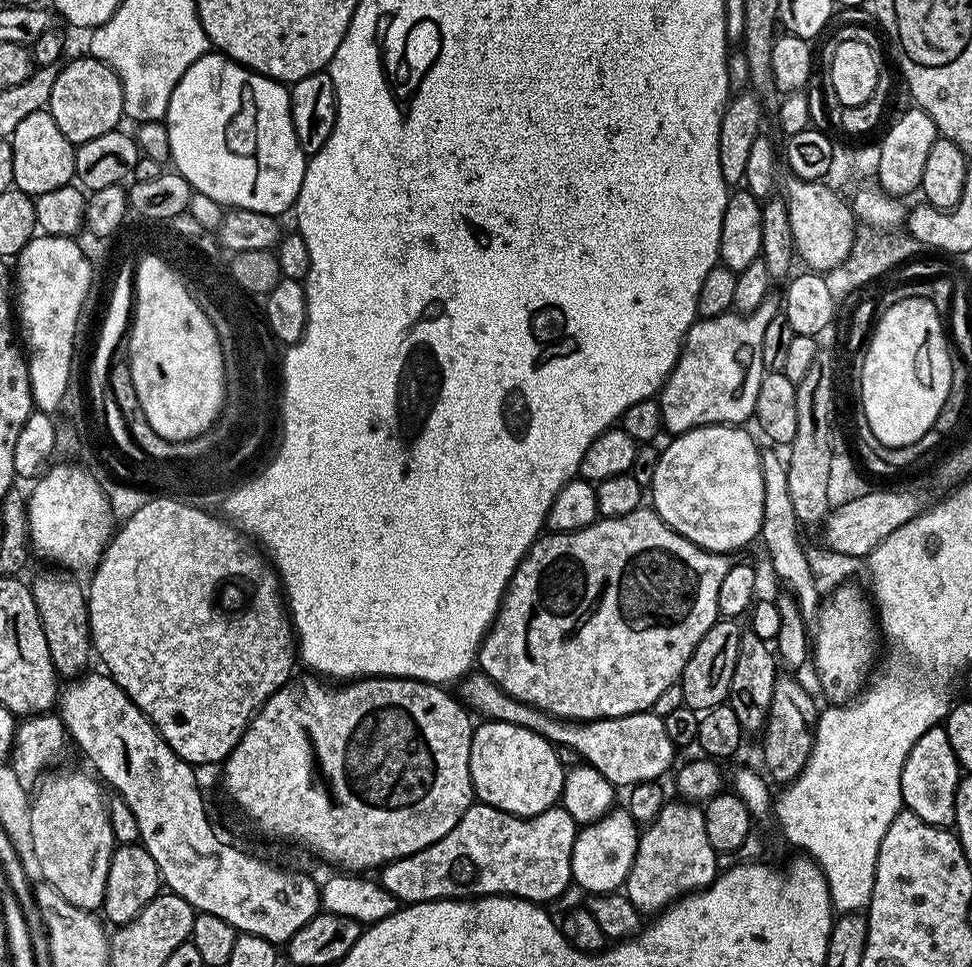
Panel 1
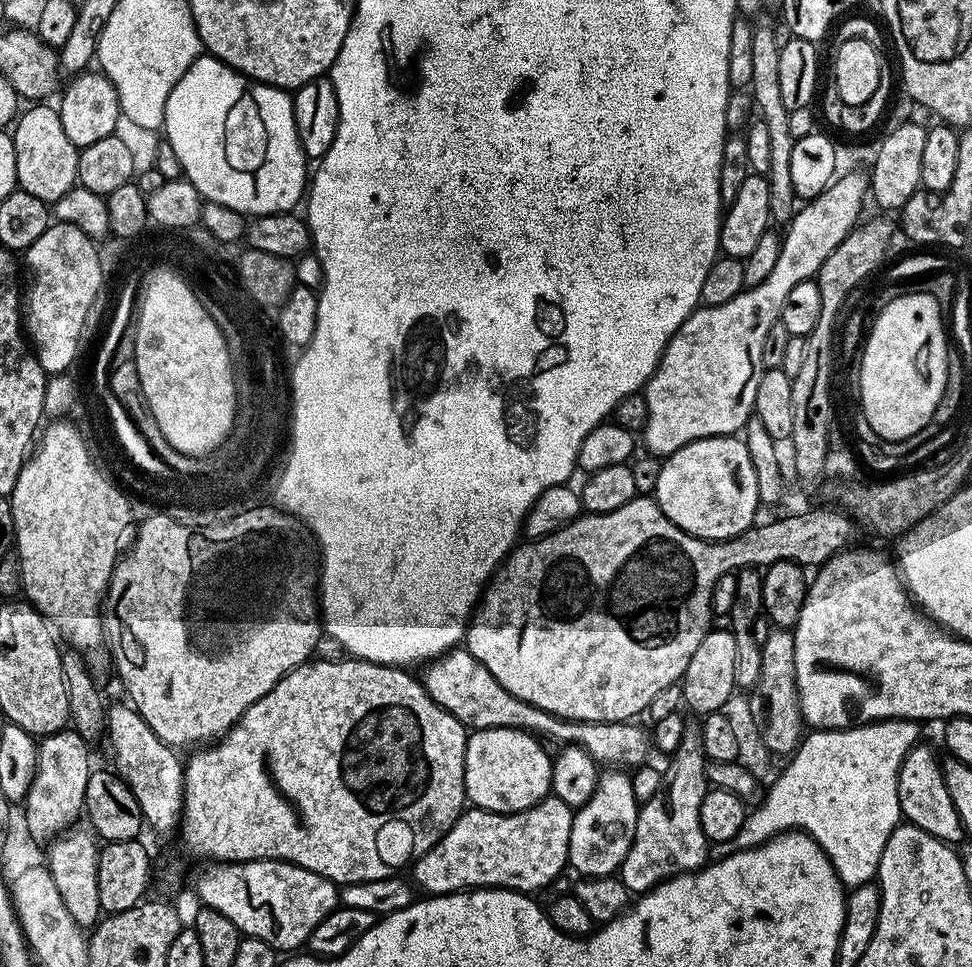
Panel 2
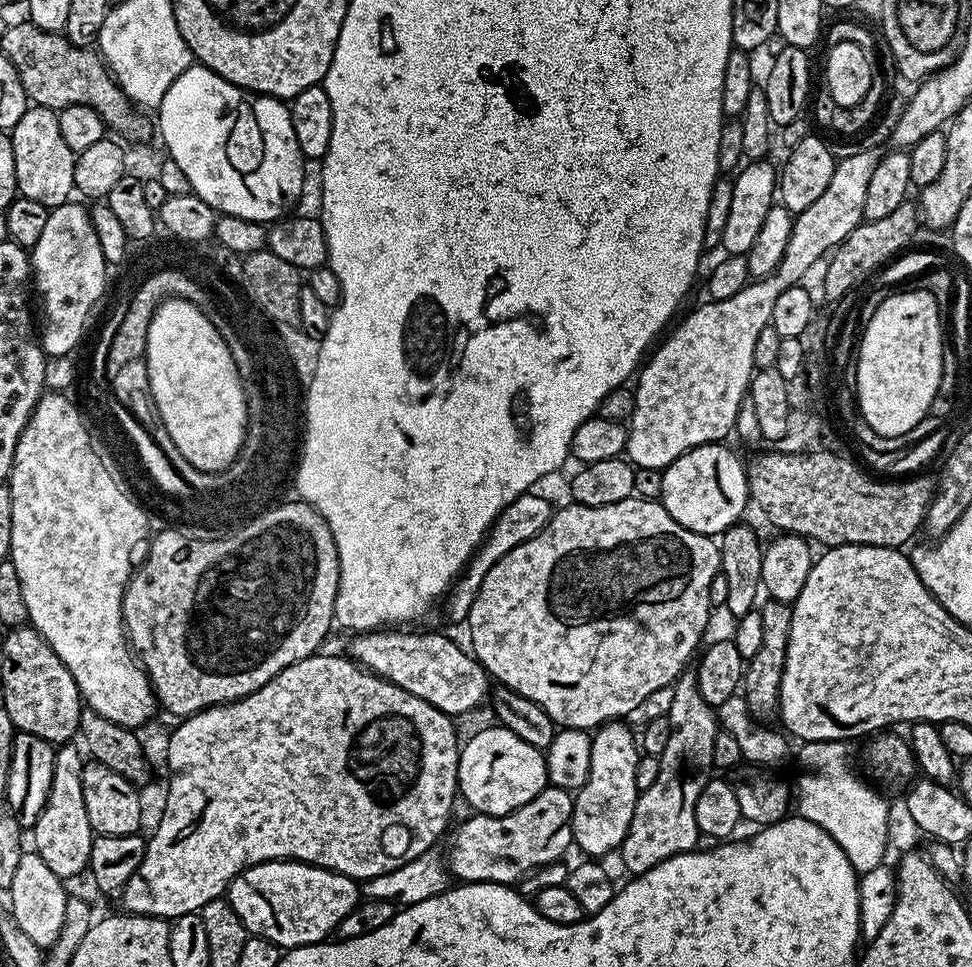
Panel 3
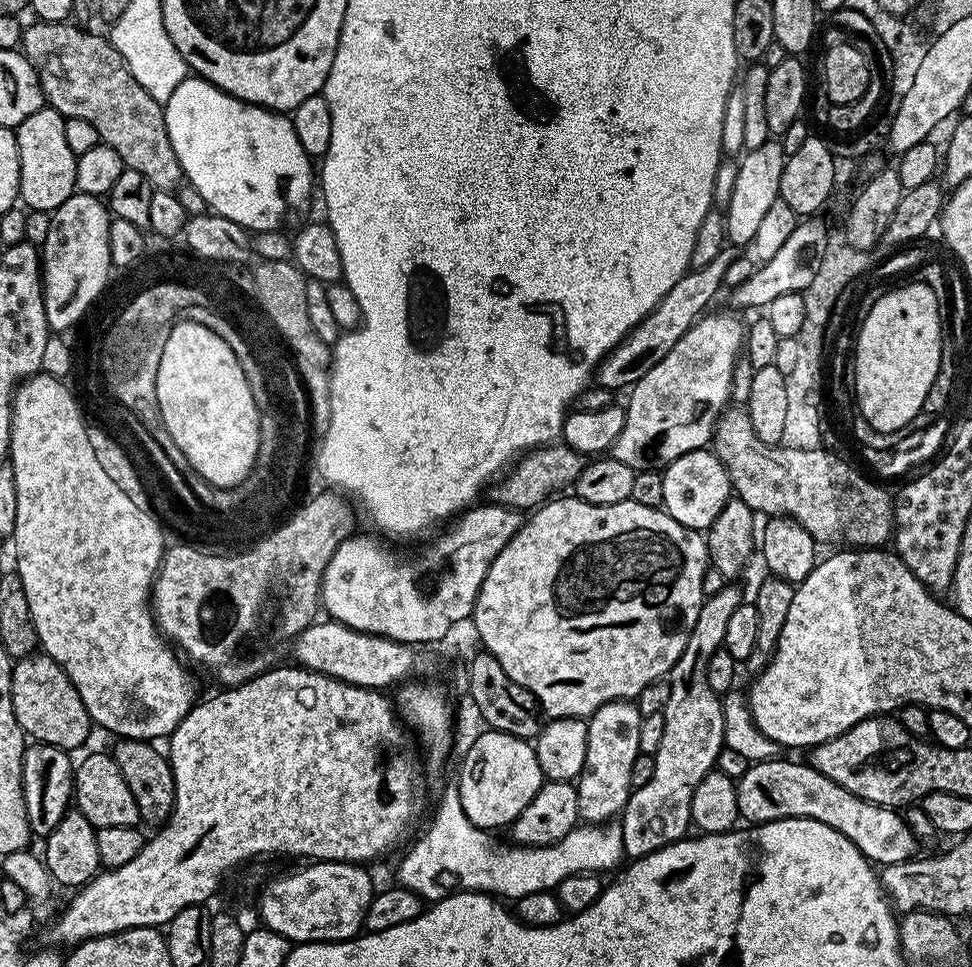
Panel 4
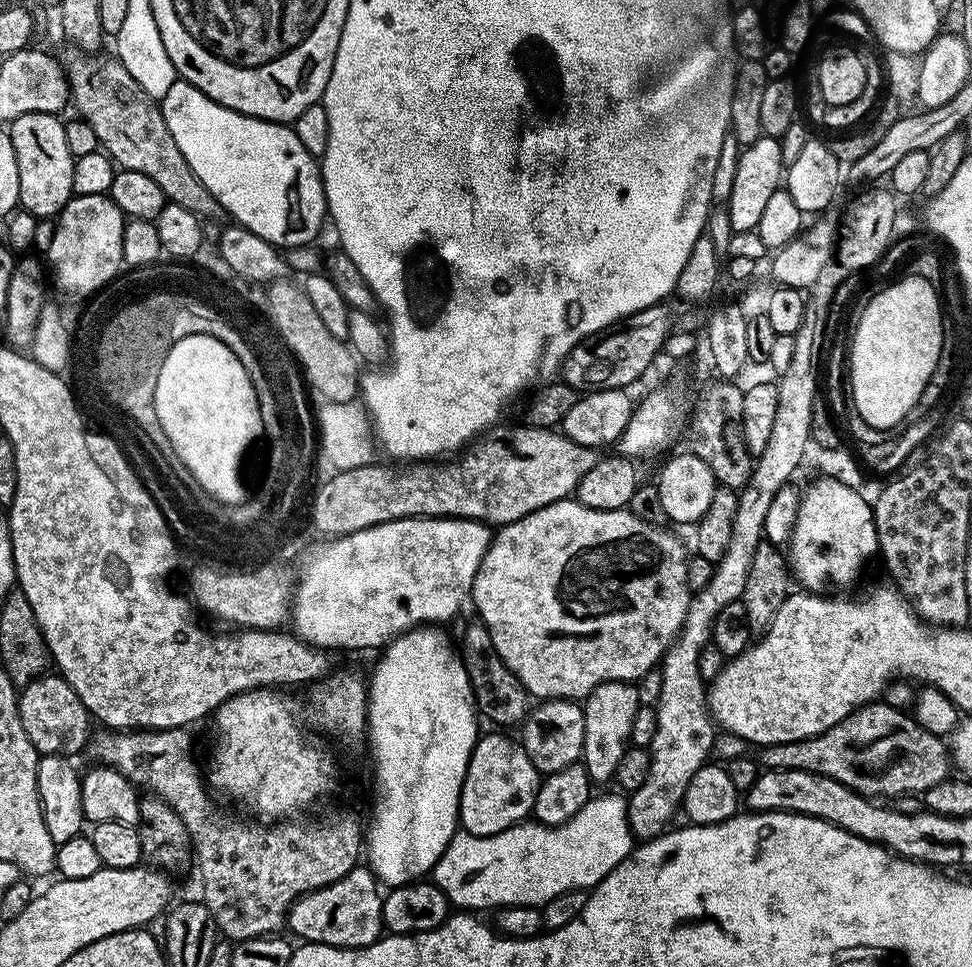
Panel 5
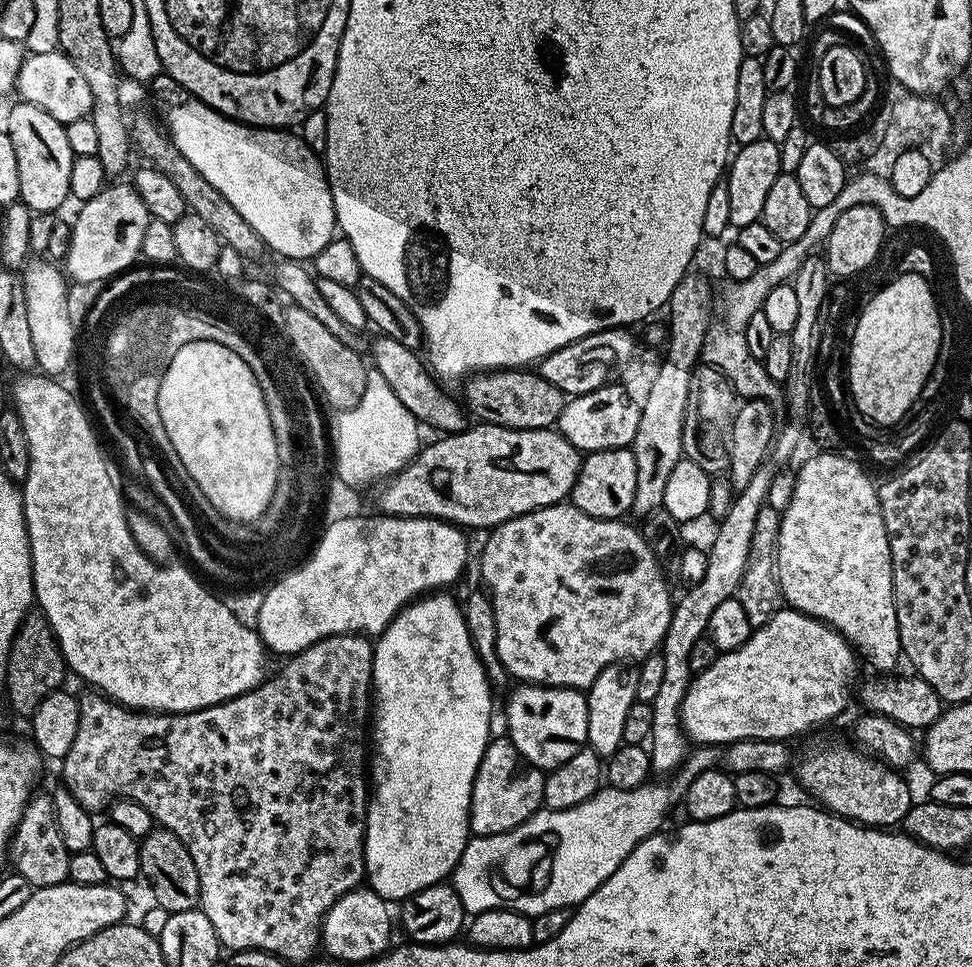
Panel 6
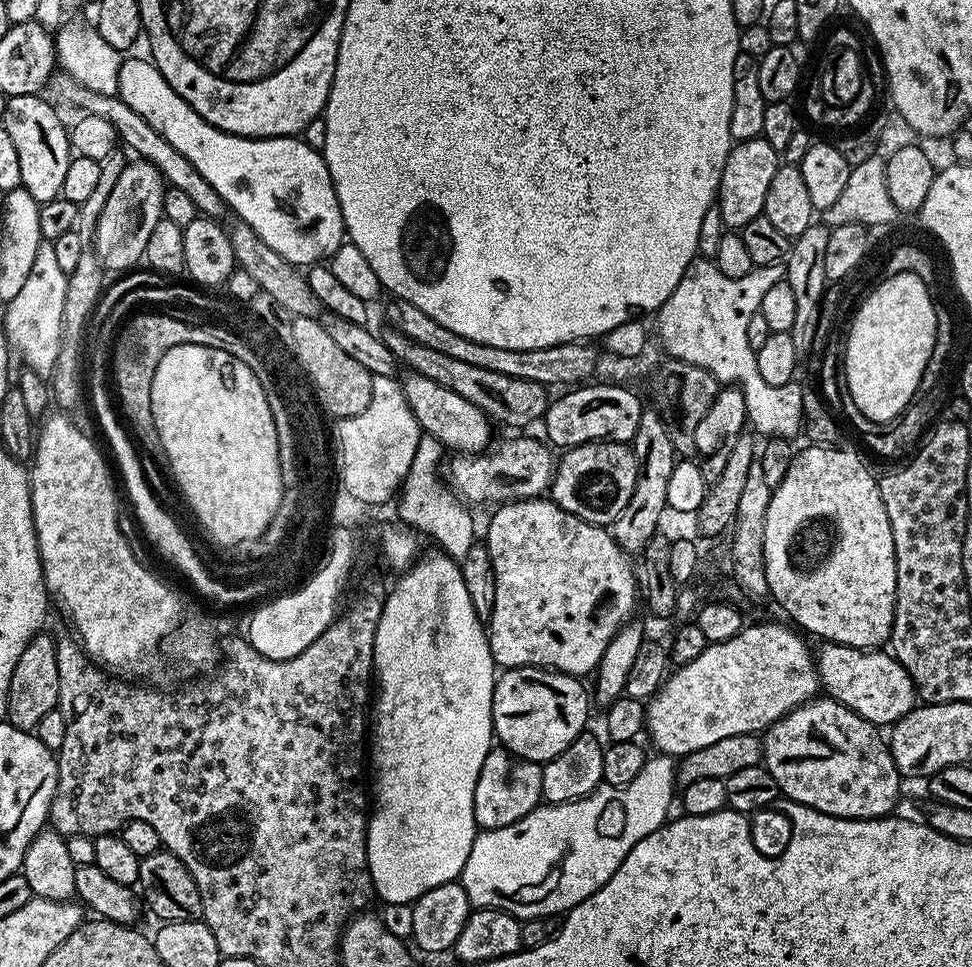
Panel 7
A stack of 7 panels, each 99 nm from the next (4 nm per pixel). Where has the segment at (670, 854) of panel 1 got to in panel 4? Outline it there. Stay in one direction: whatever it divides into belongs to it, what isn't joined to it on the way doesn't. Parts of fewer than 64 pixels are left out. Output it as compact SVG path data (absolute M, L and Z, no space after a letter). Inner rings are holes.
M725 586L718 594L707 597L702 610L698 610L698 622L694 622L694 630L690 630L690 638L686 638L682 654L678 654L678 662L674 662L674 666L668 672L666 679L670 686L670 698L663 710L666 730L662 733L662 746L658 746L656 751L654 774L650 777L650 782L646 782L646 786L632 788L631 796L624 806L622 819L619 821L625 857L654 854L654 850L662 850L689 835L688 828L690 829L692 824L690 802L694 798L694 790L698 782L702 782L702 778L706 778L706 774L716 768L716 759L720 749L724 747L724 705L717 692L710 690L706 666L710 662L710 654L723 648L726 625L741 603L742 596L739 590L732 586Z

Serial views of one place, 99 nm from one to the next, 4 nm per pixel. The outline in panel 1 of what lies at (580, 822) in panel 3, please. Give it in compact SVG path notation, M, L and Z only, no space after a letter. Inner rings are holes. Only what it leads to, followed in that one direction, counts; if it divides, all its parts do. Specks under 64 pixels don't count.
M613 808L598 822L583 825L577 831L571 852L573 883L591 895L614 892L623 887L634 862L634 854L637 853L639 833L639 825L626 808Z

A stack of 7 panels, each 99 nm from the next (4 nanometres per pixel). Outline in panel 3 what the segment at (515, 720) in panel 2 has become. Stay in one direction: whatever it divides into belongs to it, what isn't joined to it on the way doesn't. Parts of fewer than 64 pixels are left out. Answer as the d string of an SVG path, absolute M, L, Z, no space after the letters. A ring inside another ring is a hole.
M412 630L357 632L351 637L347 655L367 672L389 680L394 686L402 686L402 690L410 690L410 694L453 718L474 711L489 699L490 677L467 647L459 648L440 632L408 631Z

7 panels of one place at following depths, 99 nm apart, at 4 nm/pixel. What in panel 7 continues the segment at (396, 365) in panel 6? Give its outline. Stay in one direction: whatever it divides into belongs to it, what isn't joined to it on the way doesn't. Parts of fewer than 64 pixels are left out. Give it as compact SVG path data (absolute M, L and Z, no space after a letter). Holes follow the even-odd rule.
M408 374L402 380L402 387L406 402L414 414L414 418L419 422L421 429L427 435L433 436L445 449L456 454L475 454L483 452L485 448L493 443L492 428L493 421L489 420L478 406L466 402L466 398L461 398L459 394L454 394L454 390L446 390L446 386L438 386L425 376Z

